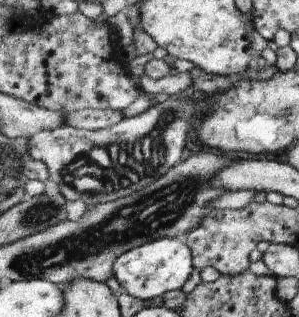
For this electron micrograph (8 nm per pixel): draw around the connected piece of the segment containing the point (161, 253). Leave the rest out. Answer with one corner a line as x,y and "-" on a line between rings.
165,237
151,240
120,257
115,265
115,277
122,285
123,291
148,301
162,297
168,291
182,289
196,269
195,252
191,246
180,238

